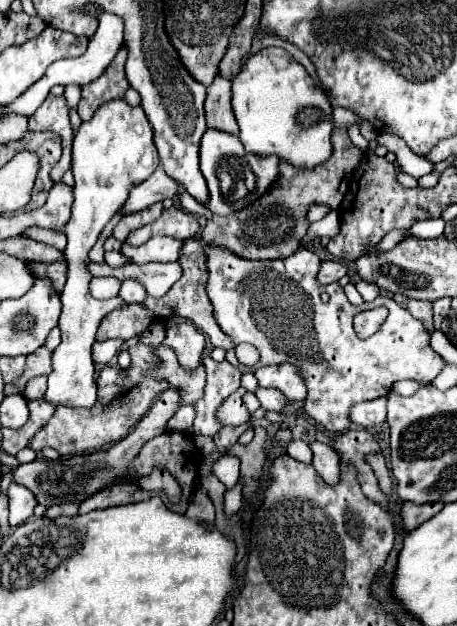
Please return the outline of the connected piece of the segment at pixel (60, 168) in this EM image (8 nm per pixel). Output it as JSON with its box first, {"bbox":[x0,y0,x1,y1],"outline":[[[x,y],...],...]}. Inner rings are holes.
{"bbox":[28,96,72,182],"outline":[[[48,96],[48,100],[44,100],[44,104],[30,116],[28,122],[30,130],[48,130],[48,132],[56,132],[62,138],[62,158],[58,160],[58,164],[52,168],[52,180],[58,182],[62,180],[64,172],[70,168],[70,160],[72,160],[72,128],[70,128],[70,120],[68,120],[68,106],[66,100],[62,96]]]}

